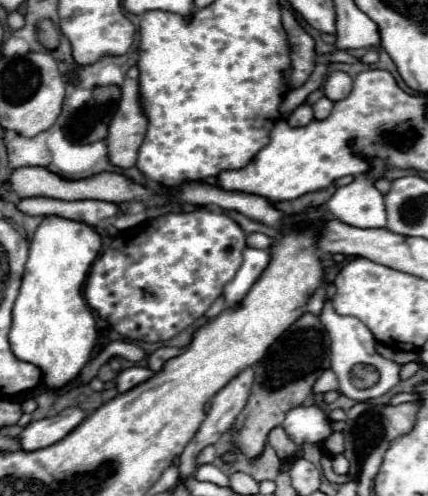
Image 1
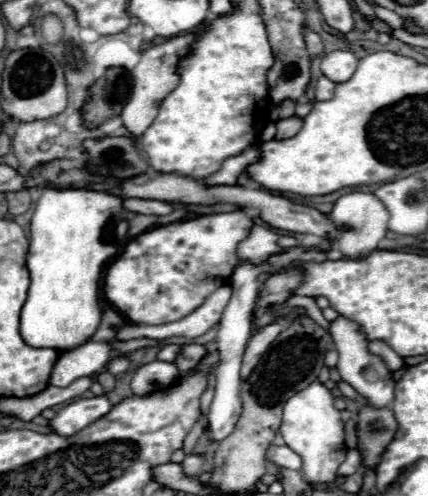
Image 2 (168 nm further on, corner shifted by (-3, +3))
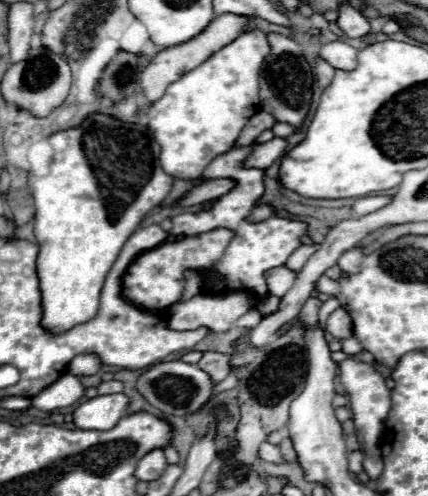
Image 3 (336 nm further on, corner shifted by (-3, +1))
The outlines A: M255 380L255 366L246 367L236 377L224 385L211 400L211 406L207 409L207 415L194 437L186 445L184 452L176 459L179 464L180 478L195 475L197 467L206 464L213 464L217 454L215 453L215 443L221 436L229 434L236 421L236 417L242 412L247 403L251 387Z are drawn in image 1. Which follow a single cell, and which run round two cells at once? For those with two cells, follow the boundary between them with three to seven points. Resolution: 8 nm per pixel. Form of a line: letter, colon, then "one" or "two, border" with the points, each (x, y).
A: two, border (214, 446), (212, 444), (206, 446), (195, 457), (194, 461), (197, 466)

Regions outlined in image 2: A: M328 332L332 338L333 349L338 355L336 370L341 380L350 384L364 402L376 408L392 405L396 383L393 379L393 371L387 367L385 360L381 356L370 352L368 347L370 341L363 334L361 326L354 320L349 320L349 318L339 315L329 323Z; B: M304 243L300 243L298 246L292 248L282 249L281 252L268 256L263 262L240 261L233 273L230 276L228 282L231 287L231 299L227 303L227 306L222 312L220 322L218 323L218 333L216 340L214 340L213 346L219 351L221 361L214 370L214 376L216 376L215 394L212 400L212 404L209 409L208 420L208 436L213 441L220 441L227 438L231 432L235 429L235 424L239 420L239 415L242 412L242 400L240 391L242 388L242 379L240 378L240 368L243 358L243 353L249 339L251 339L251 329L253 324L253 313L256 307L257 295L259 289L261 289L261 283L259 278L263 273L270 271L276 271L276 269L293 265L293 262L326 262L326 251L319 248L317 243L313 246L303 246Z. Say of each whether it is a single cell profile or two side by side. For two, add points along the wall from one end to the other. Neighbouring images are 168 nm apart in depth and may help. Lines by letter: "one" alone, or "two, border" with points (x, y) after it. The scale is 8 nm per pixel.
A: one
B: one

